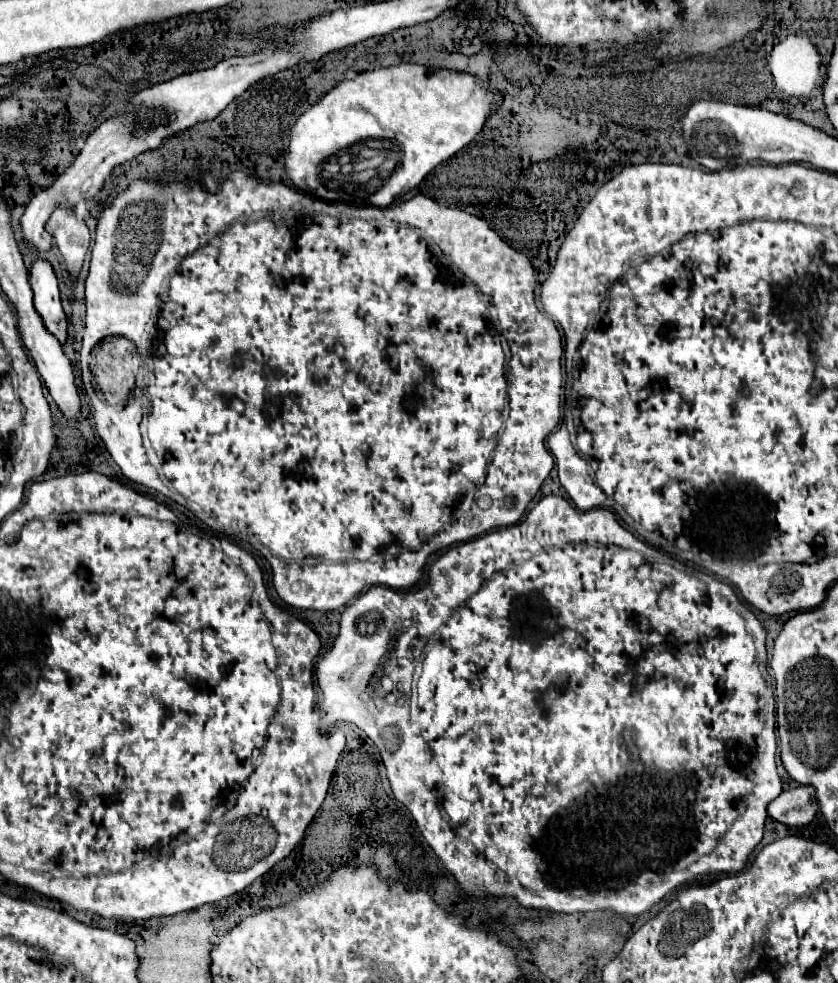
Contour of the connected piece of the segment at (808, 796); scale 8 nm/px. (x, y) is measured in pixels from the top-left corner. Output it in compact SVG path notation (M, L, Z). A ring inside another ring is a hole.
M794 787L782 791L776 801L768 805L768 815L788 827L810 825L818 813L814 787Z

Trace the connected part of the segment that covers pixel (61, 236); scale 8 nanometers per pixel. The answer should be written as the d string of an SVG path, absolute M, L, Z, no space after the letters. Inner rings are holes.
M58 205L50 215L46 229L52 235L54 245L60 249L74 281L90 247L90 233L86 223L76 217L76 211Z

